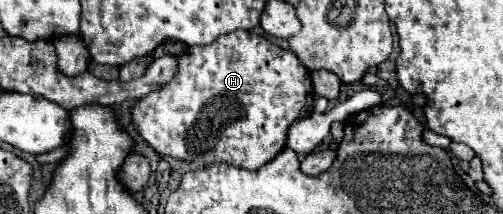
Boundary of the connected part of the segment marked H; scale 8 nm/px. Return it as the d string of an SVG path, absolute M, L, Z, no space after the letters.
M236 30L232 34L220 36L216 38L212 44L208 46L194 46L188 48L186 54L180 56L180 64L178 64L178 74L172 78L172 82L148 96L144 96L136 106L134 106L134 124L138 128L138 132L142 134L142 138L160 154L160 156L170 156L176 160L184 160L184 162L194 162L200 168L208 166L208 164L232 164L236 168L246 168L246 170L256 170L260 166L264 166L266 162L270 162L272 158L276 158L276 154L280 154L286 148L286 136L288 136L288 126L292 126L292 122L306 118L310 114L310 106L312 106L312 82L310 82L310 74L308 70L298 62L296 54L292 54L290 50L284 50L276 44L272 44L270 40L266 40L264 36L258 34L250 34L246 30Z

